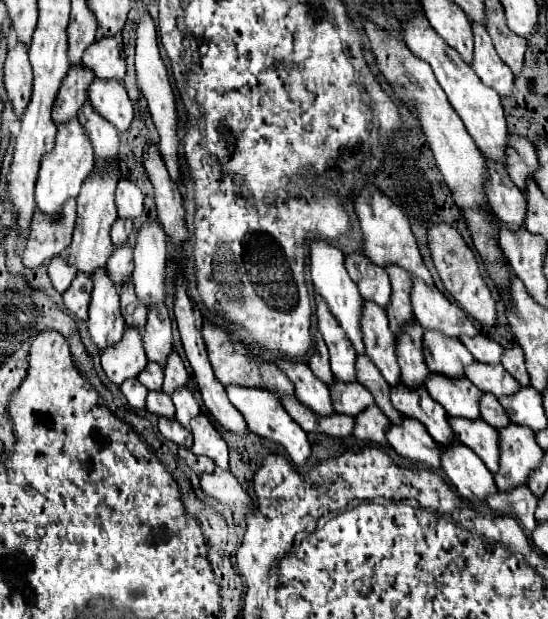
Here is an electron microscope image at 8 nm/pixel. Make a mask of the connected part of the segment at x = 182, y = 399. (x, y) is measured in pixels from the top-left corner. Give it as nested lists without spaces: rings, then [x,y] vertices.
[[[179,387],[177,391],[173,391],[171,399],[173,399],[175,409],[177,409],[175,419],[177,419],[181,425],[189,427],[189,421],[201,413],[201,407],[199,407],[199,403],[195,401],[193,393],[191,393],[187,387]]]

